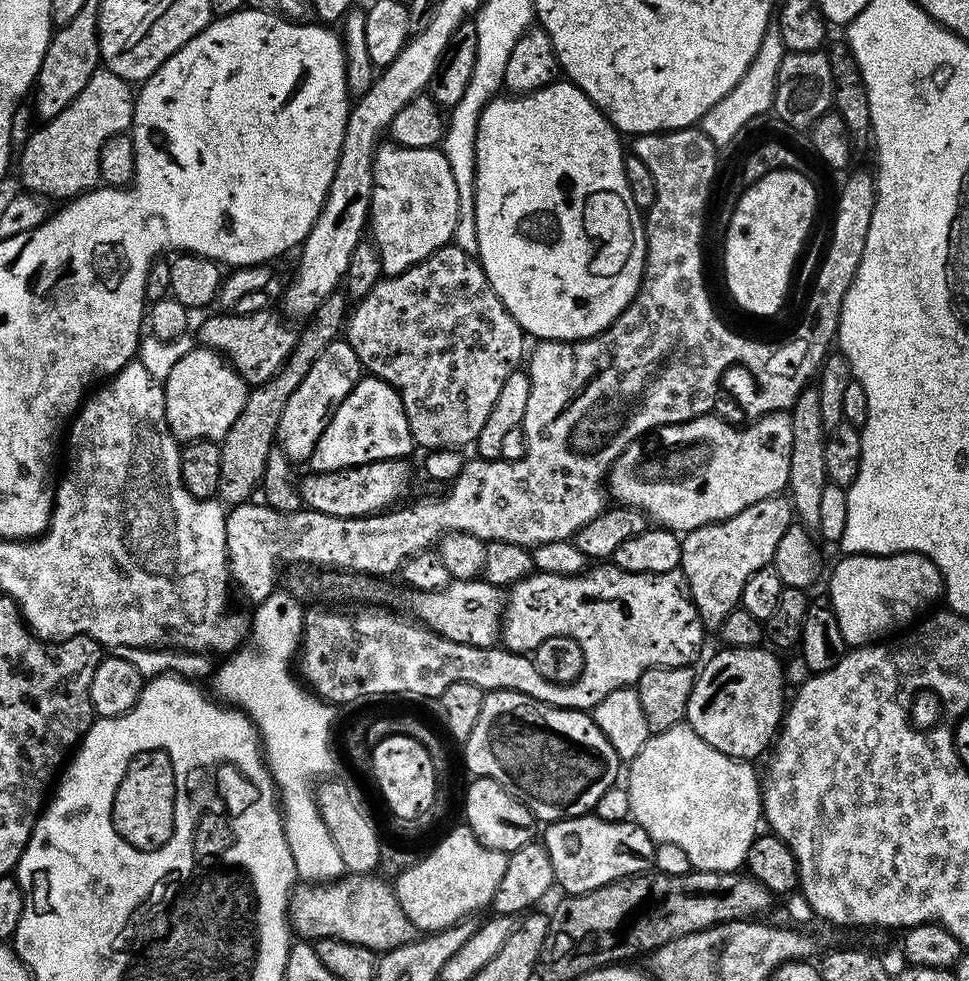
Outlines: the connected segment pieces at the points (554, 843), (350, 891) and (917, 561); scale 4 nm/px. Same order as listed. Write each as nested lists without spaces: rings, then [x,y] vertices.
[[[585,814],[553,820],[545,828],[548,829],[543,829],[542,843],[550,854],[550,866],[554,866],[554,878],[561,893],[586,894],[615,880],[653,871],[656,844],[631,819],[606,822],[595,814]]]
[[[344,874],[331,882],[300,882],[292,889],[288,898],[288,922],[297,937],[308,942],[320,938],[338,938],[342,942],[354,942],[358,946],[366,946],[371,952],[383,954],[398,946],[408,944],[417,939],[418,929],[406,918],[406,910],[396,897],[395,887],[387,879],[379,880],[376,874]]]
[[[893,552],[890,556],[848,554],[840,559],[844,560],[837,562],[836,569],[832,572],[832,581],[828,584],[826,596],[832,602],[832,609],[838,618],[838,626],[842,626],[842,638],[845,645],[871,646],[883,641],[885,638],[907,629],[917,617],[929,611],[927,608],[936,599],[941,599],[944,579],[940,577],[938,566],[934,566],[934,562],[920,552]]]

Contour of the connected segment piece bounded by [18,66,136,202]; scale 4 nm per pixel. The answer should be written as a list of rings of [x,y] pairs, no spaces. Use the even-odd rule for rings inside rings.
[[[103,66],[96,69],[96,72],[82,86],[82,94],[62,110],[54,118],[43,121],[40,129],[29,131],[26,139],[23,141],[24,153],[19,153],[18,164],[20,160],[20,180],[24,183],[23,191],[28,194],[35,194],[45,198],[60,200],[56,202],[67,202],[83,194],[91,192],[93,188],[101,183],[100,171],[98,170],[98,154],[100,147],[108,141],[111,136],[118,136],[127,133],[132,126],[132,115],[136,98],[134,88],[129,81],[118,78],[110,69]]]

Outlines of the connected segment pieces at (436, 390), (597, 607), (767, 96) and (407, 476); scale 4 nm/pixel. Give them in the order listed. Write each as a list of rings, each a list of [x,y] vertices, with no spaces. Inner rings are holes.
[[[455,243],[438,249],[434,254],[430,254],[430,258],[410,266],[402,274],[384,276],[374,286],[374,290],[370,290],[370,294],[359,297],[351,305],[348,313],[346,339],[356,357],[360,359],[361,369],[365,373],[377,376],[380,380],[385,380],[400,395],[400,401],[406,410],[412,439],[419,447],[421,444],[424,450],[437,448],[464,450],[467,444],[468,447],[475,445],[478,433],[482,431],[482,426],[486,423],[486,418],[490,418],[490,410],[494,410],[494,402],[498,402],[498,394],[502,391],[502,385],[505,384],[506,378],[510,378],[510,374],[521,367],[526,356],[526,348],[524,352],[524,340],[526,341],[524,329],[506,310],[506,306],[502,302],[502,298],[498,298],[494,286],[490,286],[479,259],[473,253],[456,247]]]
[[[611,562],[601,563],[599,566],[589,567],[580,573],[579,576],[563,576],[562,574],[550,574],[549,572],[533,571],[531,576],[520,580],[518,583],[511,585],[506,592],[506,603],[504,606],[504,618],[502,621],[502,644],[512,652],[522,652],[525,654],[535,653],[536,647],[542,642],[546,642],[546,638],[554,638],[555,636],[569,636],[578,642],[578,646],[582,646],[582,654],[584,655],[584,668],[591,670],[595,676],[603,674],[608,683],[608,694],[614,694],[614,690],[626,688],[635,685],[638,678],[642,678],[642,674],[646,674],[646,670],[651,668],[673,668],[674,666],[682,666],[683,664],[692,666],[701,659],[700,651],[704,648],[704,635],[706,629],[704,623],[700,620],[698,610],[692,601],[692,595],[688,589],[688,583],[684,577],[684,573],[679,568],[674,570],[666,570],[666,574],[634,574],[616,567]]]
[[[770,26],[762,38],[762,46],[758,46],[758,54],[754,54],[754,62],[750,62],[746,74],[742,74],[738,86],[734,86],[734,90],[730,90],[730,94],[726,94],[726,98],[722,98],[722,102],[718,102],[718,106],[711,108],[704,116],[702,131],[717,146],[730,143],[755,116],[760,116],[763,112],[772,112],[778,66],[782,66],[785,51],[782,34],[777,28]]]
[[[404,458],[372,460],[369,464],[359,464],[353,468],[301,475],[298,483],[303,507],[342,518],[375,516],[376,513],[391,509],[403,501],[400,499],[412,486],[412,468],[408,463]]]

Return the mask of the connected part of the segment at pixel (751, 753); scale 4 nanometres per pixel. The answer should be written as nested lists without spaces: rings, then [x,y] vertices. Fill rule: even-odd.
[[[764,646],[725,647],[720,651],[724,652],[705,659],[704,669],[701,667],[696,673],[686,723],[714,750],[722,750],[732,760],[752,762],[755,756],[763,757],[773,747],[782,727],[786,711],[784,668],[776,657],[779,655]]]

